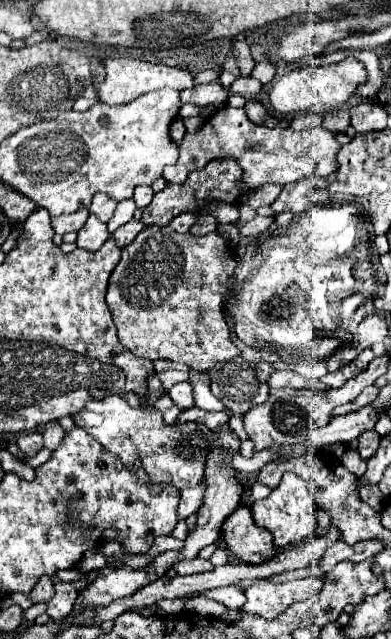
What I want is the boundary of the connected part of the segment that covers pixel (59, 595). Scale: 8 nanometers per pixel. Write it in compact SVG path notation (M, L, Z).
M57 581L55 583L55 595L51 597L51 601L47 603L47 615L53 621L65 619L71 611L73 611L73 603L77 599L79 591L73 587L73 583L65 583L65 581Z

